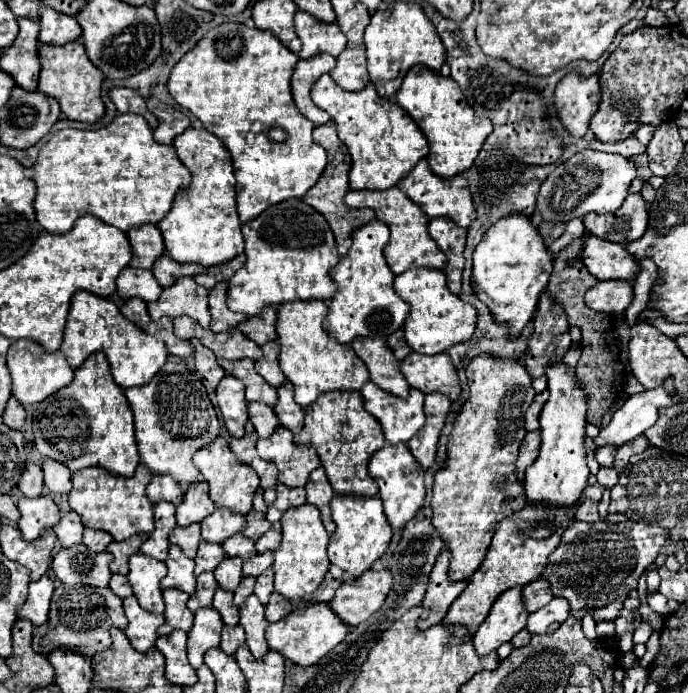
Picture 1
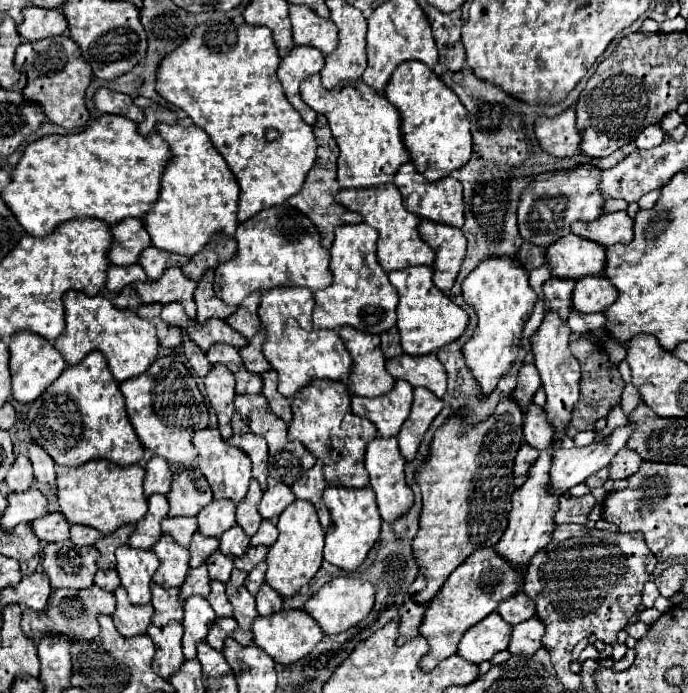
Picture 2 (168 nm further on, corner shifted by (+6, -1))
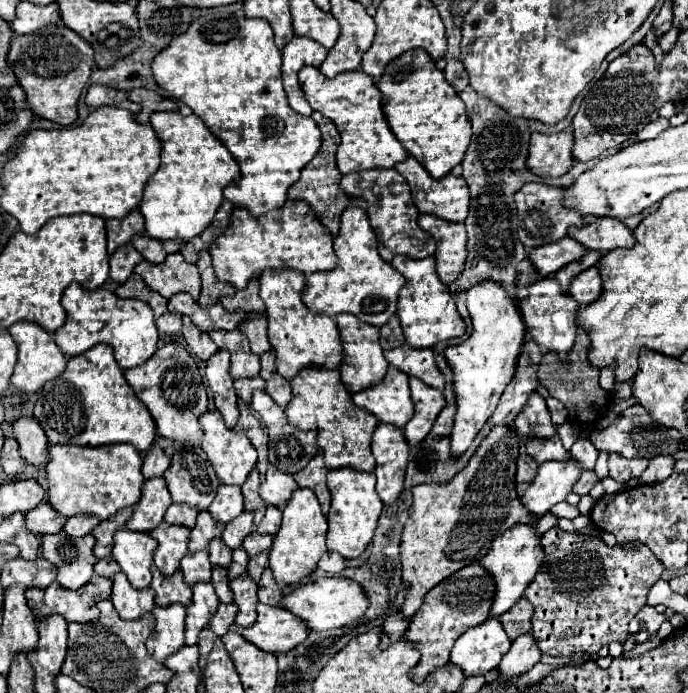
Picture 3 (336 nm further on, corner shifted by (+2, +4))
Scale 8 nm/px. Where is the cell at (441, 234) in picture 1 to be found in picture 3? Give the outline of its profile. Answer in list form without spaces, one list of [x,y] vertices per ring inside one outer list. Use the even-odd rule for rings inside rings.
[[[419,215],[419,227],[427,231],[435,243],[435,261],[439,279],[449,285],[457,275],[461,275],[467,255],[467,231],[463,223],[449,223],[445,219],[437,219],[435,215]]]

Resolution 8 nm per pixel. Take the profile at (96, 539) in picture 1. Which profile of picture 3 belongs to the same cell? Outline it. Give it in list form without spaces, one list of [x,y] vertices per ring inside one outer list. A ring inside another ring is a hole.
[[[73,515],[67,519],[67,523],[63,525],[63,533],[71,535],[71,537],[79,537],[79,535],[87,535],[93,531],[93,527],[97,527],[101,519],[97,519],[97,515]]]

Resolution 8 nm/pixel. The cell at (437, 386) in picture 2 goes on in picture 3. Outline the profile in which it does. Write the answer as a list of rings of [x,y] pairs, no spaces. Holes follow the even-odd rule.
[[[405,343],[397,349],[385,351],[385,359],[389,361],[389,365],[401,369],[403,373],[411,377],[425,381],[429,387],[435,387],[435,389],[445,387],[443,375],[437,369],[435,359],[433,359],[433,349],[413,349]]]

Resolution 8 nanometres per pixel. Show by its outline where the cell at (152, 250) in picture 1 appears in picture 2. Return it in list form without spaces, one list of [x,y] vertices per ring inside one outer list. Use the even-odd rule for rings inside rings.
[[[129,218],[111,228],[113,248],[109,250],[111,264],[131,266],[139,262],[139,256],[145,248],[151,246],[151,238],[145,230],[143,220]]]

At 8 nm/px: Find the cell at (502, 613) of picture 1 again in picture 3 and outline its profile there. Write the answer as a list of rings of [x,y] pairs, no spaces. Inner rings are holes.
[[[489,617],[485,623],[471,627],[457,639],[451,649],[451,665],[457,665],[465,677],[485,675],[487,671],[495,669],[509,651],[511,643],[505,635],[501,621]]]

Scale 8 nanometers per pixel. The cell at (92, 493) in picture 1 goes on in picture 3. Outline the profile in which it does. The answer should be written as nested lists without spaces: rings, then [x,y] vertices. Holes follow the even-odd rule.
[[[117,443],[109,447],[79,447],[79,445],[49,445],[47,471],[47,493],[49,505],[65,517],[91,513],[99,519],[109,519],[121,507],[137,503],[143,487],[141,455],[129,443]]]

